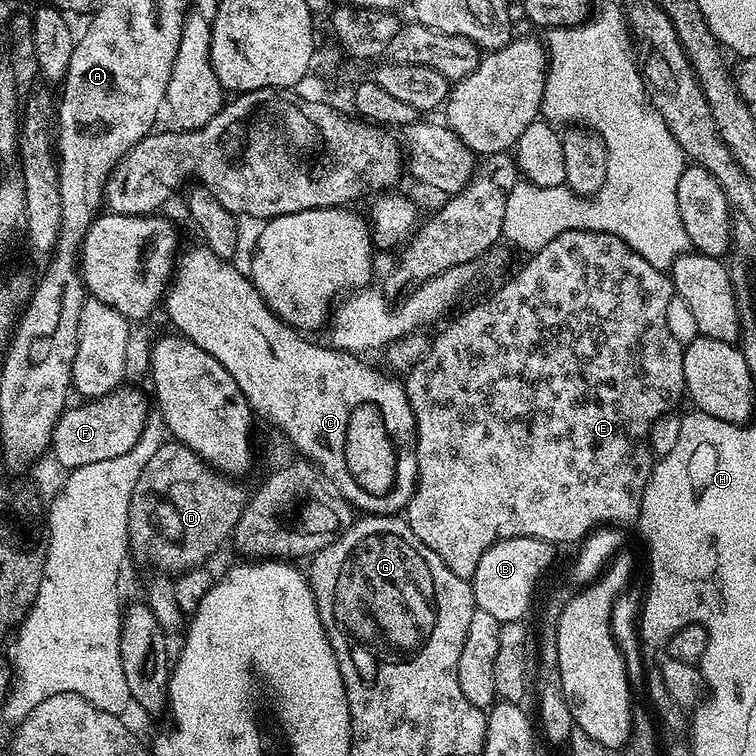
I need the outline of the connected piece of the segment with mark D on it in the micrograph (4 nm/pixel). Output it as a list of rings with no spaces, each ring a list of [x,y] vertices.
[[[165,442],[155,451],[146,468],[138,474],[138,482],[134,482],[128,515],[128,539],[131,547],[148,556],[150,563],[157,564],[157,569],[168,574],[181,574],[201,567],[219,550],[220,543],[231,537],[242,510],[248,505],[249,493],[244,493],[243,486],[236,480],[239,479],[207,464],[185,444]]]

